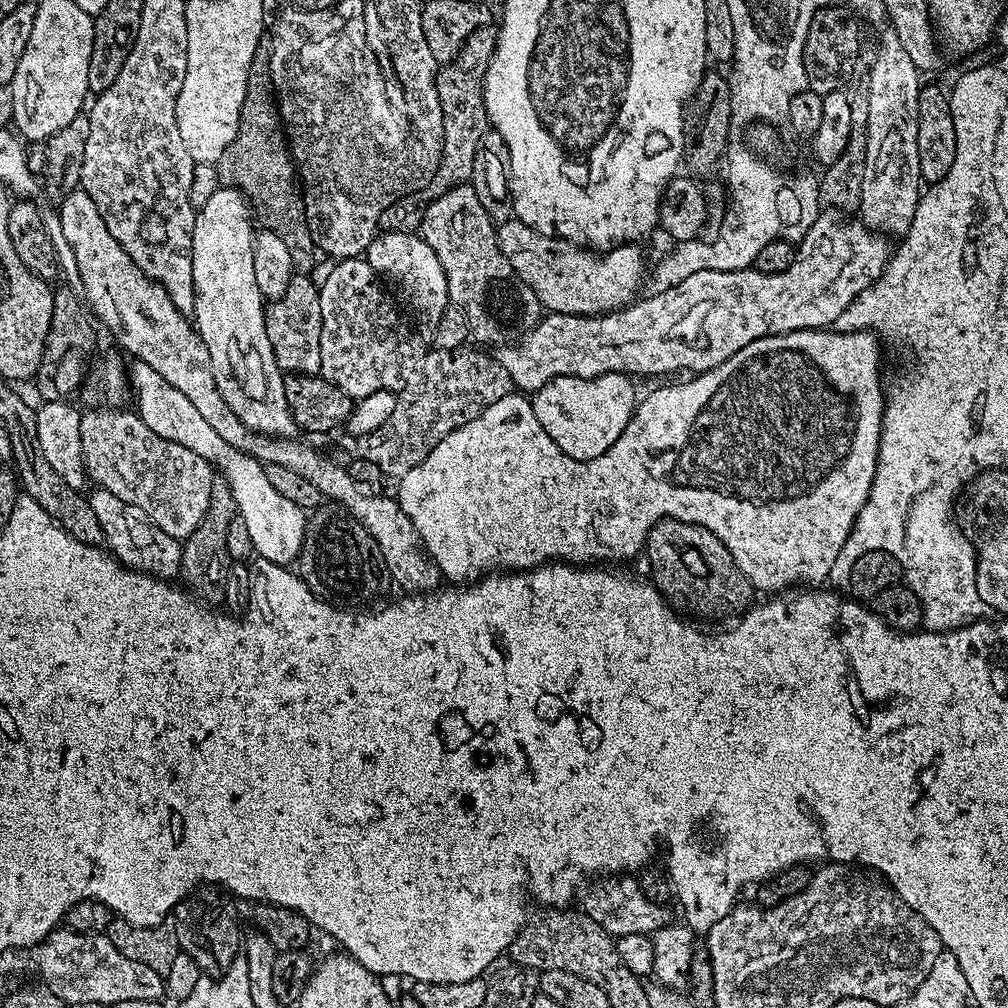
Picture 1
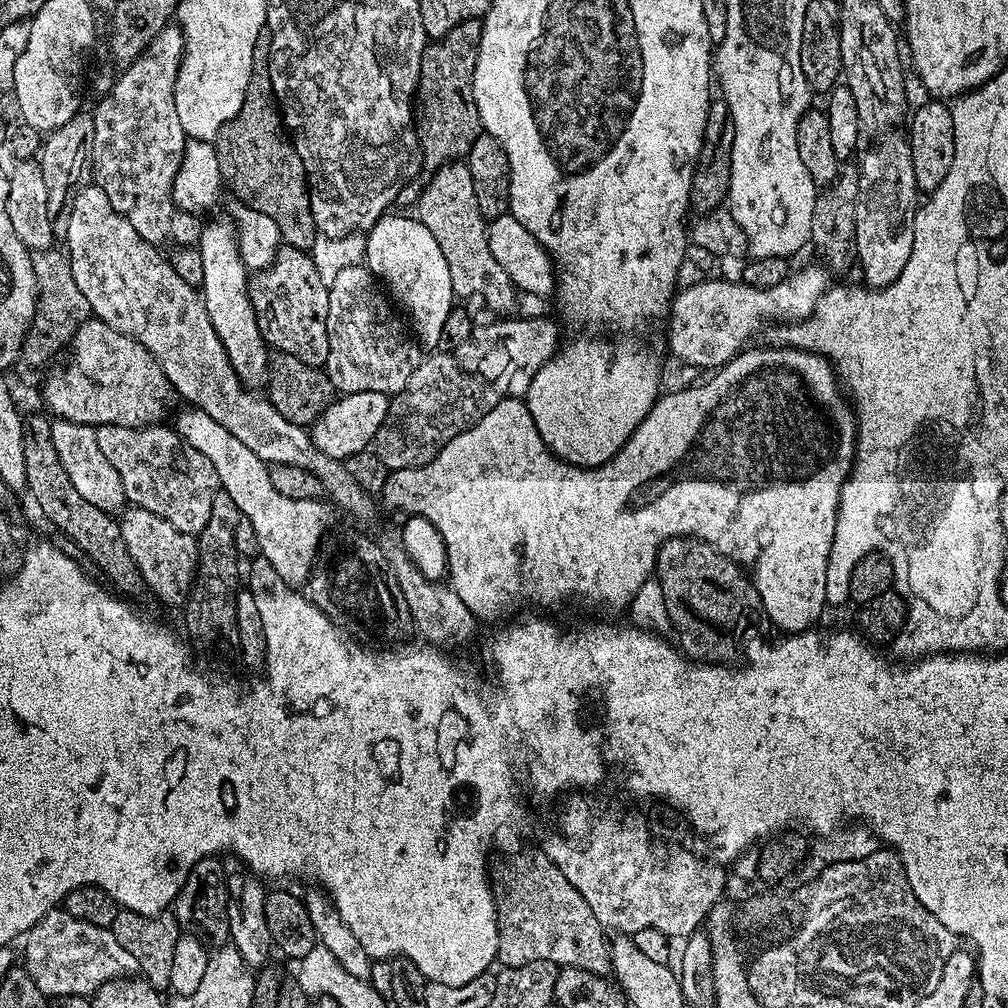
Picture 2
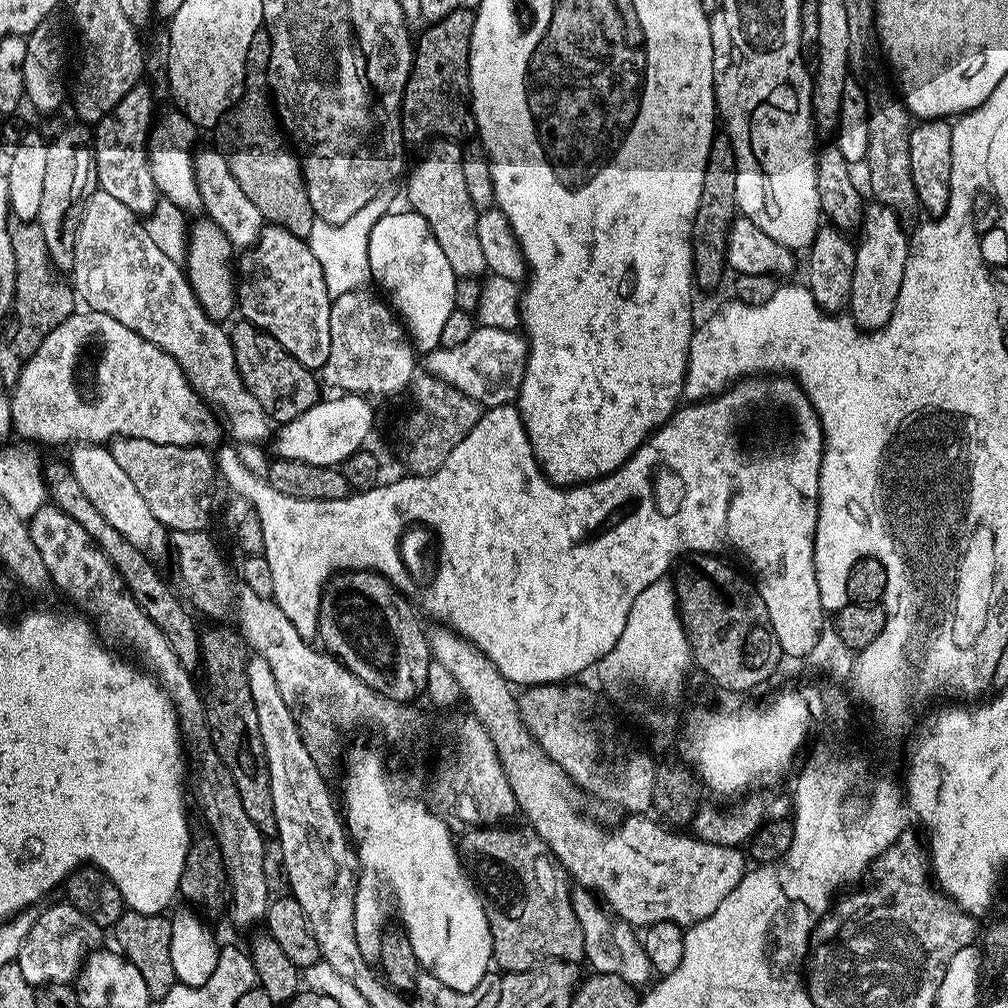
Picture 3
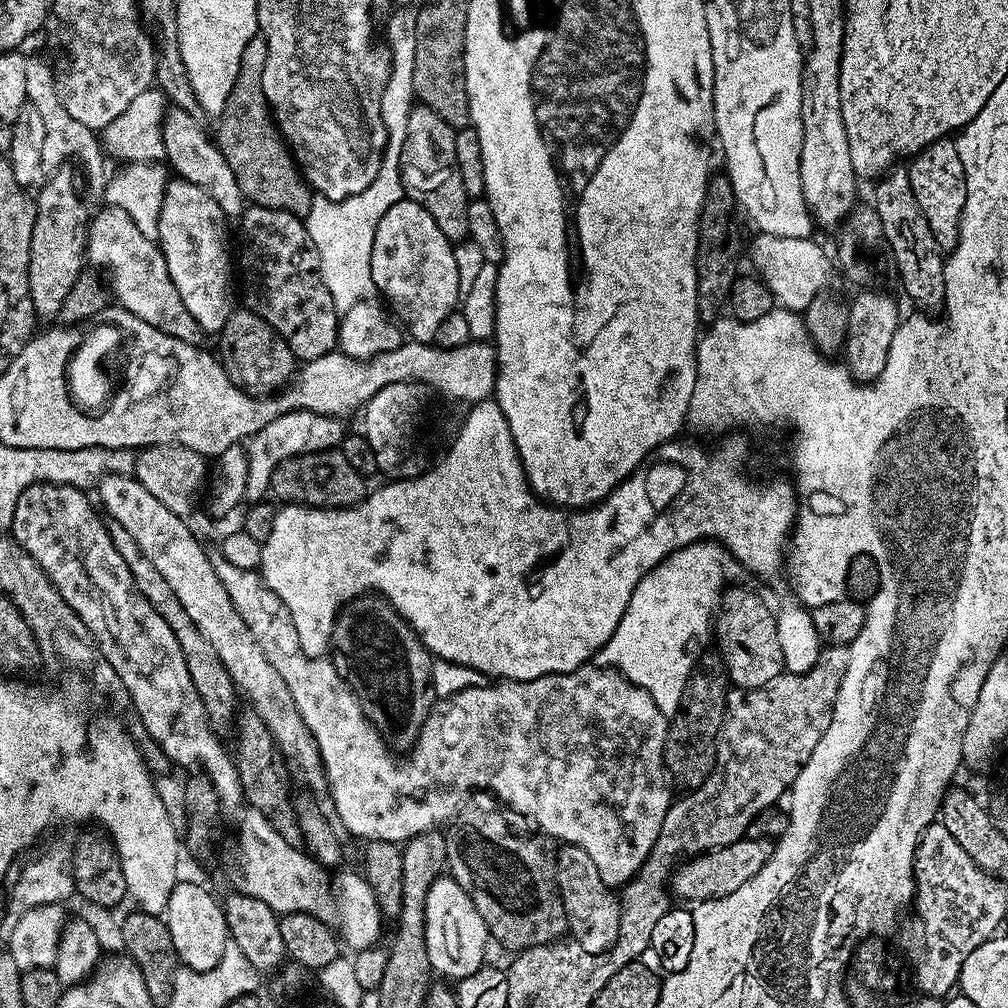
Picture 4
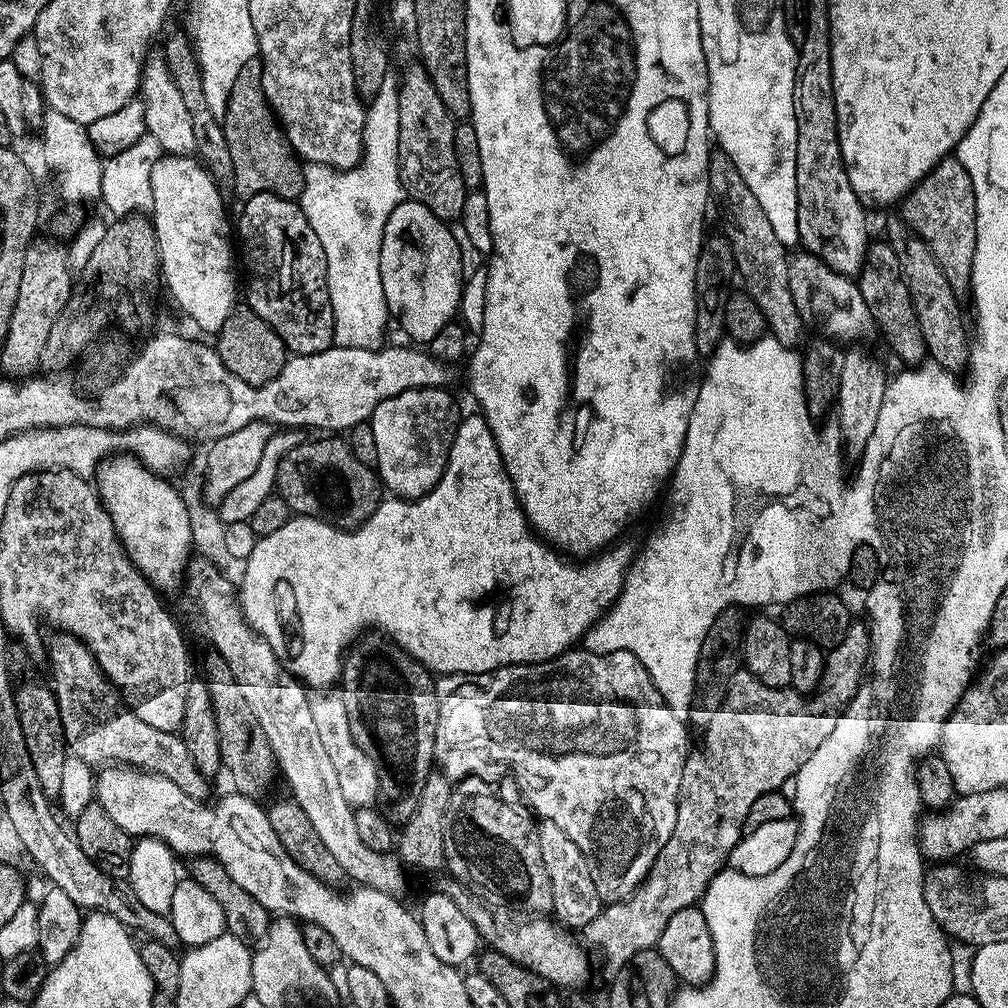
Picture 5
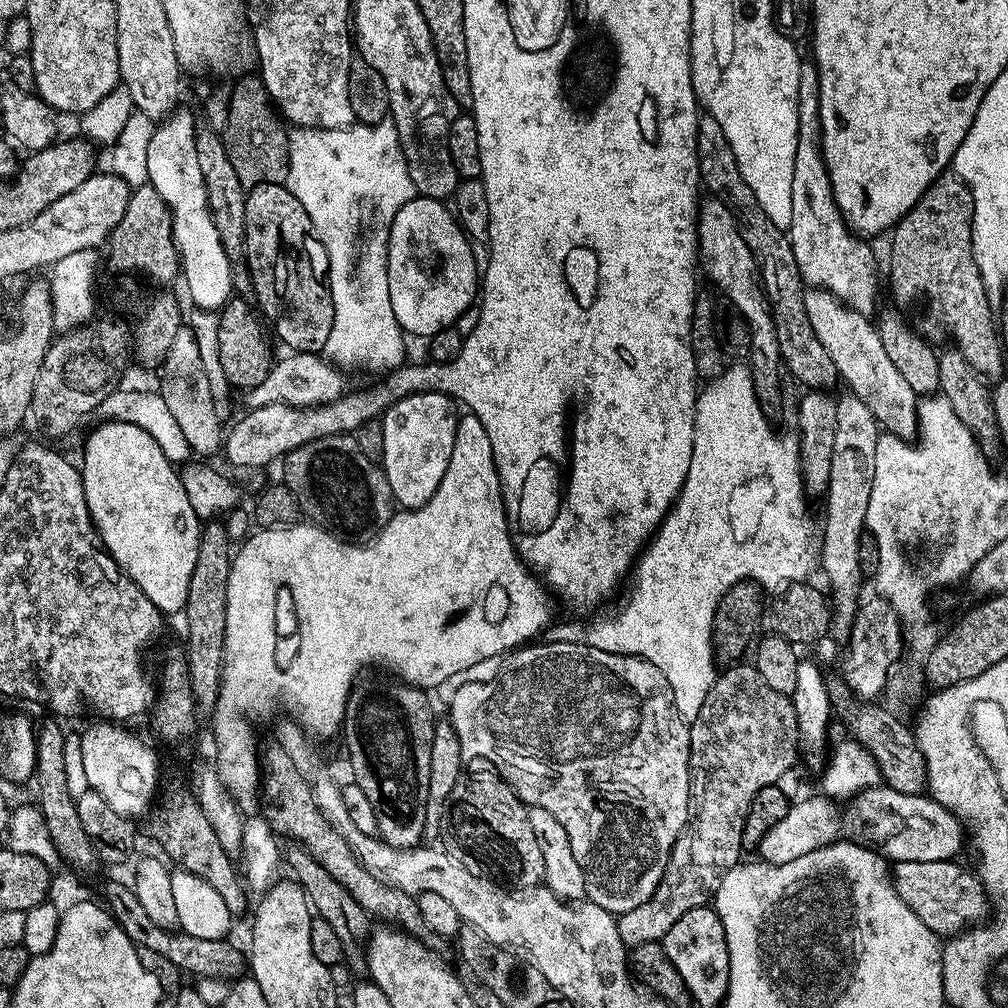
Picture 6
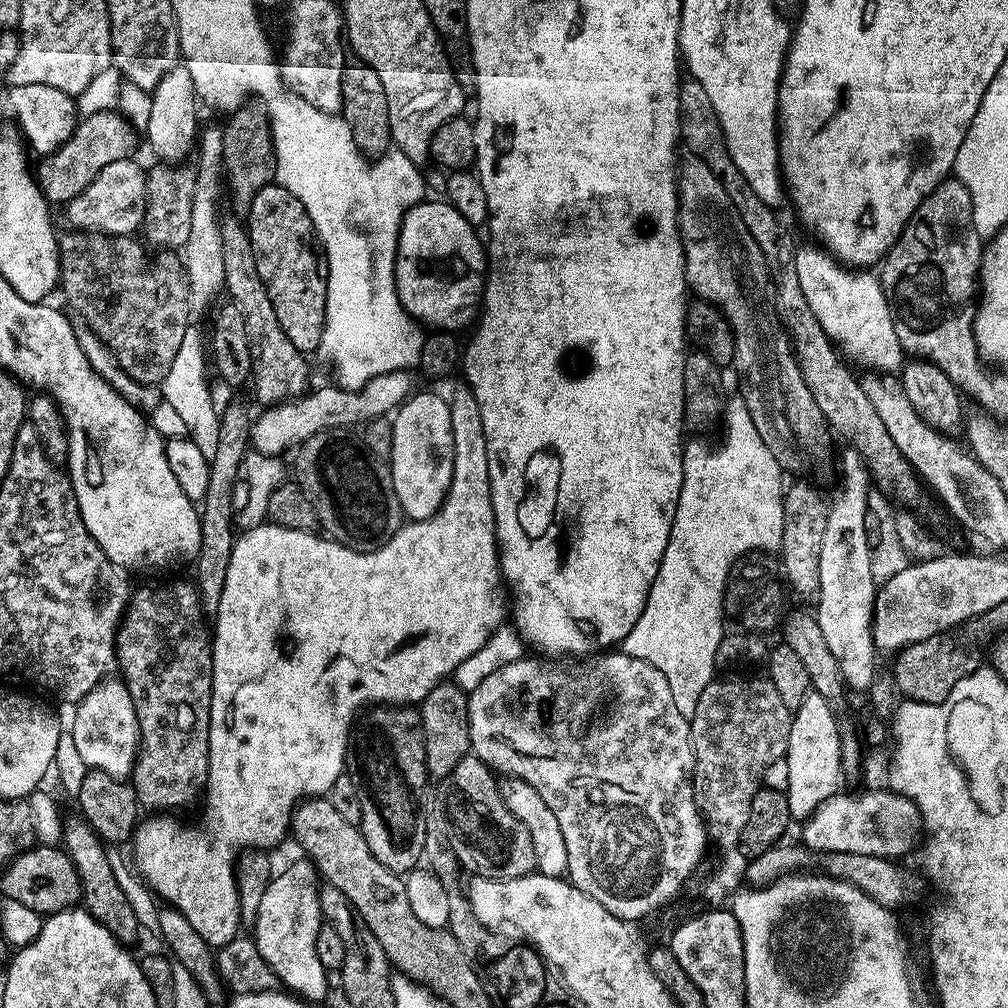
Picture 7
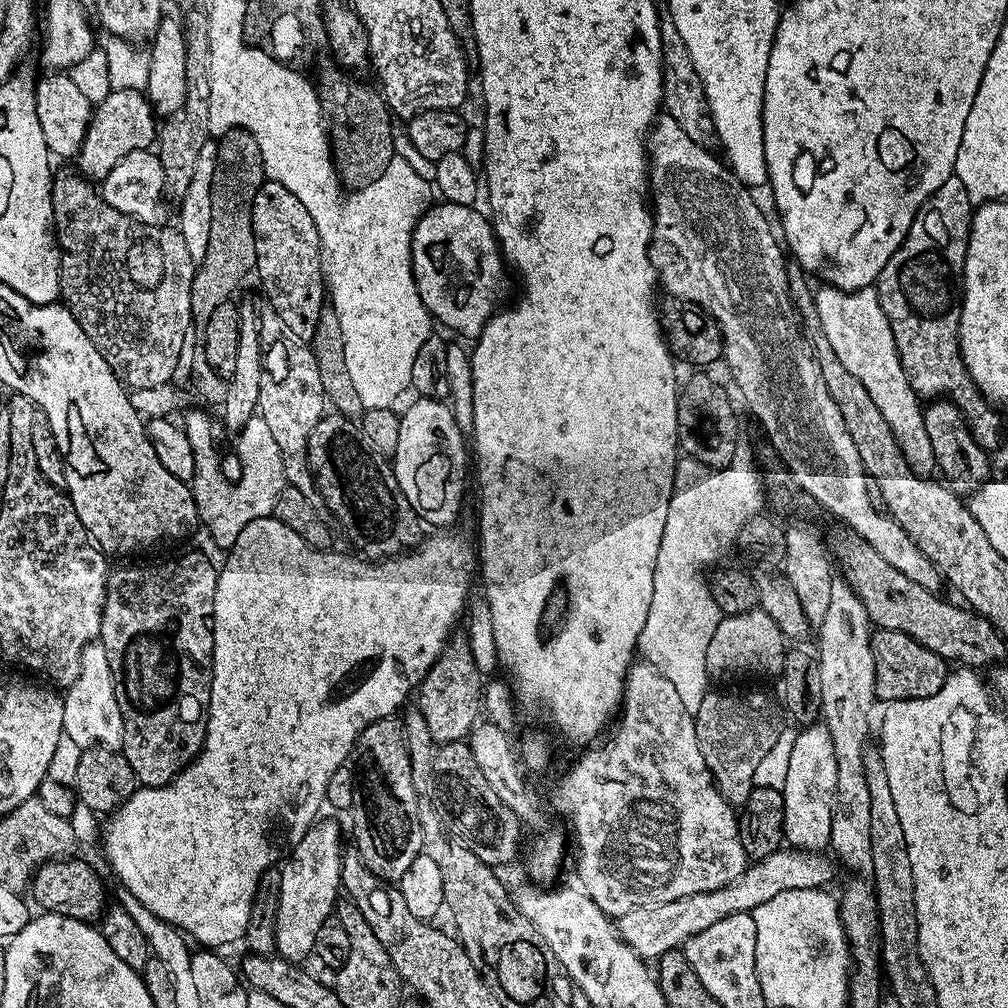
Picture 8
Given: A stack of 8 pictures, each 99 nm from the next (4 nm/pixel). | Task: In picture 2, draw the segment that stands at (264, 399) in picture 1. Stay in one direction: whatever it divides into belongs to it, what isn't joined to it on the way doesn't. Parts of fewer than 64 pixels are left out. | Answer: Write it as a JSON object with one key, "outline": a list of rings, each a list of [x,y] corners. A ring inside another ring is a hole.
{"outline":[[[224,218],[210,221],[200,232],[198,249],[202,258],[202,278],[204,279],[202,299],[206,310],[210,314],[210,322],[222,342],[222,346],[226,350],[228,361],[231,362],[232,368],[235,370],[241,384],[245,386],[256,386],[252,384],[263,385],[268,374],[270,349],[265,344],[262,334],[258,330],[258,322],[254,318],[254,308],[248,297],[248,277],[250,273],[245,268],[242,258],[238,254],[236,237],[231,223]]]}

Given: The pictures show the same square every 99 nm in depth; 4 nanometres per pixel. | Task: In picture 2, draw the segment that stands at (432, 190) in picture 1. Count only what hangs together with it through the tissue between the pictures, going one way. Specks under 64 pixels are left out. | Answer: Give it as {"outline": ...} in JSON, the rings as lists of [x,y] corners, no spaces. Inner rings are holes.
{"outline":[[[480,20],[458,22],[458,26],[450,30],[450,34],[431,41],[422,54],[415,95],[418,115],[415,117],[414,127],[416,139],[420,141],[425,169],[435,170],[467,157],[470,146],[482,134],[478,106],[472,93],[472,79],[483,29],[484,25]]]}

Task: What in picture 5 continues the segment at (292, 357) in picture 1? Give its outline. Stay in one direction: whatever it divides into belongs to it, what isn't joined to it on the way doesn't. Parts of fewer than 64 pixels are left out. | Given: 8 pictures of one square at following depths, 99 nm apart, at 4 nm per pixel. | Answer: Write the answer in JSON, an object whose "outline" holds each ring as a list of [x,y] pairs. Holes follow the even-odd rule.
{"outline":[[[263,192],[262,194],[254,194],[247,197],[243,201],[244,209],[240,212],[240,236],[238,232],[238,248],[244,251],[244,268],[248,271],[248,300],[247,307],[254,310],[254,314],[258,314],[258,318],[262,318],[262,322],[266,322],[278,334],[278,338],[282,338],[285,349],[289,353],[298,356],[309,356],[310,354],[318,354],[322,350],[333,347],[334,344],[334,310],[330,302],[330,294],[328,293],[328,267],[326,266],[326,254],[322,250],[322,242],[318,238],[318,234],[314,234],[314,230],[310,226],[310,222],[306,218],[306,214],[302,211],[299,203],[295,200],[287,200],[278,194],[270,194]]]}

